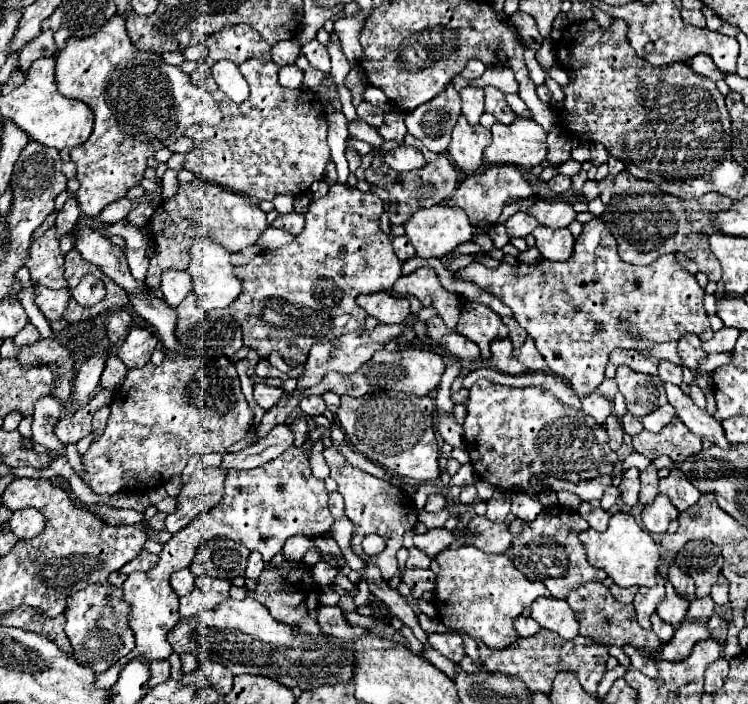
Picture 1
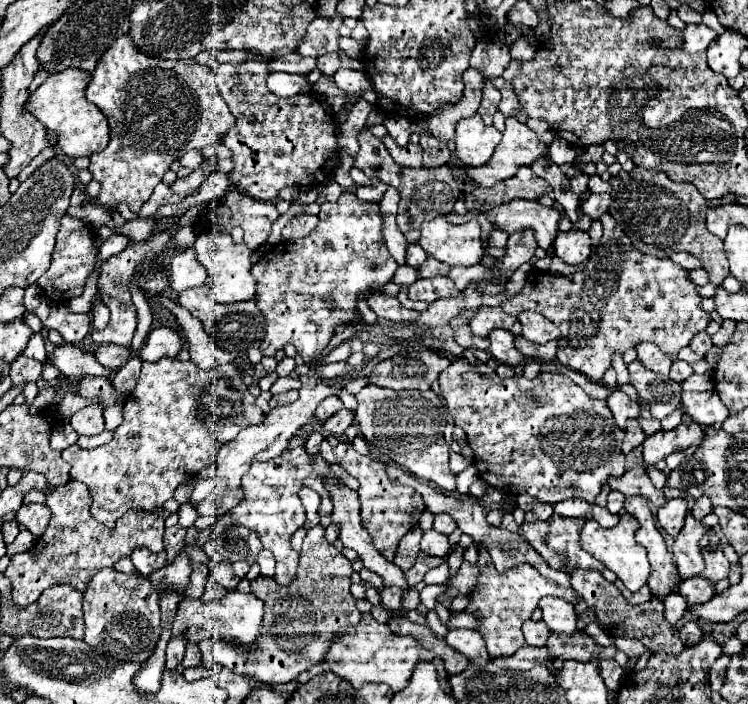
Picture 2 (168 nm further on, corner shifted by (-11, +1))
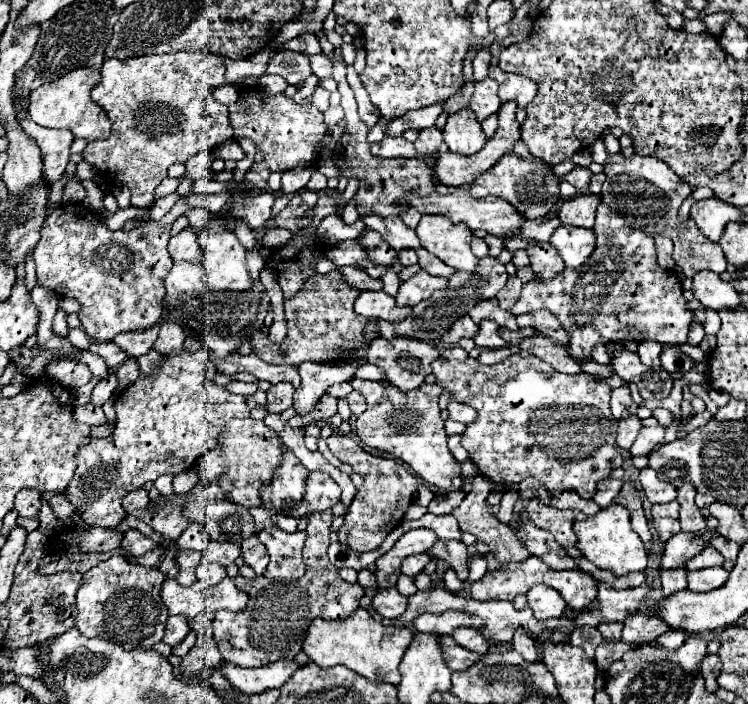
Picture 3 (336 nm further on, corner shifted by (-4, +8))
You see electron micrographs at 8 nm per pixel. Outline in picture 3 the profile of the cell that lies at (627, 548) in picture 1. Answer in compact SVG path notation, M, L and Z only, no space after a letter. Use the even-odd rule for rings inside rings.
M612 504L594 516L578 516L574 522L574 534L578 538L576 548L598 568L610 570L616 576L626 576L630 572L644 572L648 556L640 536L630 526L630 514L624 506Z

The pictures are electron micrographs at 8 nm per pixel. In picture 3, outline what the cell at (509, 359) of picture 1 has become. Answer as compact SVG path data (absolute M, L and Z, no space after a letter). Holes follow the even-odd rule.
M492 320L480 322L480 332L476 334L474 342L480 348L492 348L492 350L506 346L506 340L498 334L498 324L494 324Z

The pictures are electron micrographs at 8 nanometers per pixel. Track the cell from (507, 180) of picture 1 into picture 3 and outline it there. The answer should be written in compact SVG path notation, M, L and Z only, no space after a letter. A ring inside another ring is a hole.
M510 152L508 156L504 156L500 160L500 164L496 164L494 168L490 168L488 172L484 172L470 188L468 192L476 198L484 198L484 196L498 196L504 198L506 202L510 202L522 216L534 220L538 216L546 216L554 202L560 198L560 190L558 190L560 180L556 176L546 174L536 162L526 162L520 156L516 156L514 152Z

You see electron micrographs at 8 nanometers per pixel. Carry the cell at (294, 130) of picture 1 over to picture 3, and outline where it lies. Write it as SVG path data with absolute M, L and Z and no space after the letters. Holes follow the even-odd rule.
M252 88L240 91L238 100L228 104L228 112L234 130L232 138L236 142L250 138L264 154L262 164L252 164L252 168L246 172L244 182L248 186L264 190L272 172L286 172L298 164L310 164L320 158L322 140L328 132L328 126L324 124L322 112L312 104L296 104L284 94L268 94L260 88Z

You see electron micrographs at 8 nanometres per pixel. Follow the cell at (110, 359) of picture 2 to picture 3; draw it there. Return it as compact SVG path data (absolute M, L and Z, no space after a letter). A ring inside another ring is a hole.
M156 324L156 326L152 326L148 330L142 330L142 332L126 332L126 334L120 334L120 336L114 338L114 344L120 350L124 350L128 356L138 358L140 354L146 354L152 348L152 344L154 344L154 340L158 336L158 328L160 326Z

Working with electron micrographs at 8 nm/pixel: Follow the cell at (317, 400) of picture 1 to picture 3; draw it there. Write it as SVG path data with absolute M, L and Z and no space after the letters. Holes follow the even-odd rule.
M324 394L312 412L308 412L306 416L298 416L298 424L296 424L296 416L294 416L290 420L290 424L292 426L306 426L306 424L318 422L318 420L330 420L336 414L336 408L338 408L338 400L330 394Z

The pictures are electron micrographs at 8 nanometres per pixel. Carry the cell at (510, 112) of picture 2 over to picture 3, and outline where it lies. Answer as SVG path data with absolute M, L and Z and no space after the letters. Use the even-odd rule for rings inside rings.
M490 66L488 76L500 84L498 96L502 102L514 100L518 108L526 108L526 104L536 96L536 84L524 76L502 72L498 66Z

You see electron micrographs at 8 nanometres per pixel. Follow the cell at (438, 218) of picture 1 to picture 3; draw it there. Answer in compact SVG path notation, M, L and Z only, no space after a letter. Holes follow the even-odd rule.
M422 216L416 234L422 246L448 266L476 270L478 258L470 250L472 230L466 224L454 224L444 216Z

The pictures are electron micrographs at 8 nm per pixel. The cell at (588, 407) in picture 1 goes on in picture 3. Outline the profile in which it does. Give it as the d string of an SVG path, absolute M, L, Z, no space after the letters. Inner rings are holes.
M628 386L614 388L614 390L612 390L612 402L610 402L610 408L612 408L612 416L614 416L616 420L622 416L622 412L636 414L638 404L632 400L630 388L628 388Z

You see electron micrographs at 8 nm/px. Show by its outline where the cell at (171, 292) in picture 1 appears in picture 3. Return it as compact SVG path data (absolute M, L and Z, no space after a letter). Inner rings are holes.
M186 228L180 234L172 236L168 242L168 252L174 262L190 262L190 264L200 264L200 244L196 240L196 232Z

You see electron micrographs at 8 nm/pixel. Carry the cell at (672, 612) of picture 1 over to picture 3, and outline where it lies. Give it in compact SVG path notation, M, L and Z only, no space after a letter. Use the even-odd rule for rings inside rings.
M722 566L704 568L698 572L688 572L688 590L692 592L710 592L720 588L728 580L728 572Z

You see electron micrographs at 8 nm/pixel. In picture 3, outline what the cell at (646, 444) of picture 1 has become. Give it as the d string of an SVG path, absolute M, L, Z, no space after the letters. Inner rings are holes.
M658 426L658 428L642 428L638 432L638 438L634 440L632 448L630 448L630 454L632 456L646 456L650 454L660 442L664 440L664 428Z

